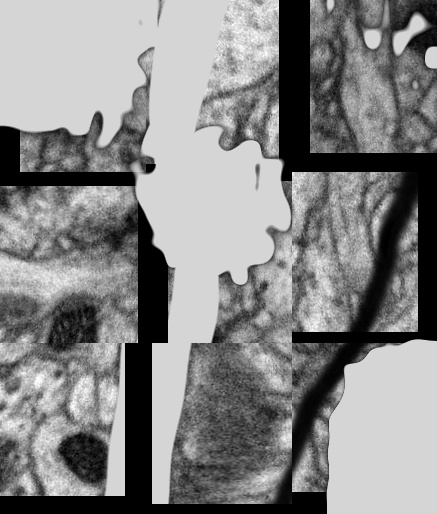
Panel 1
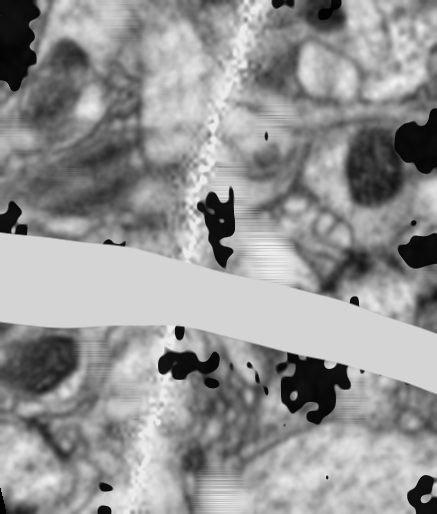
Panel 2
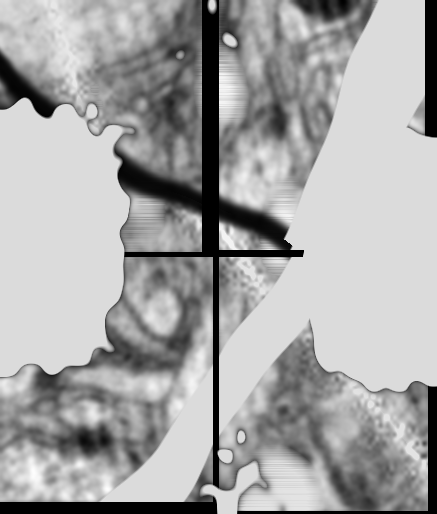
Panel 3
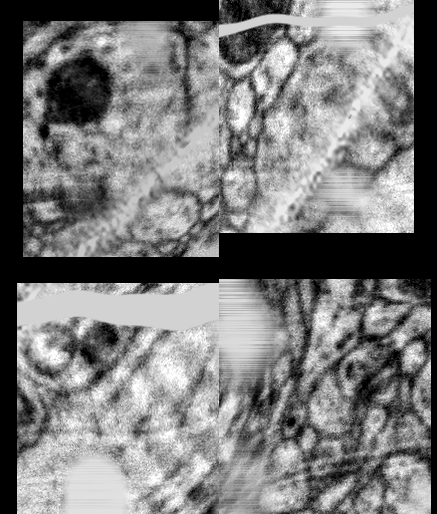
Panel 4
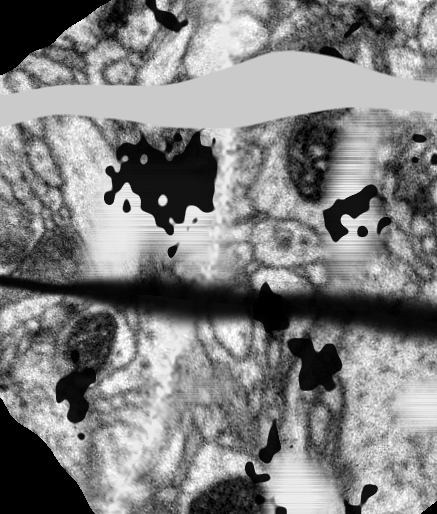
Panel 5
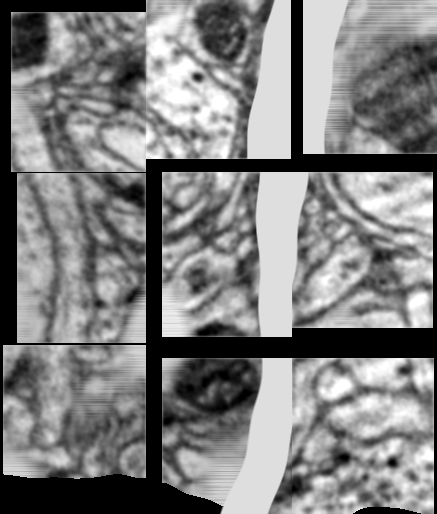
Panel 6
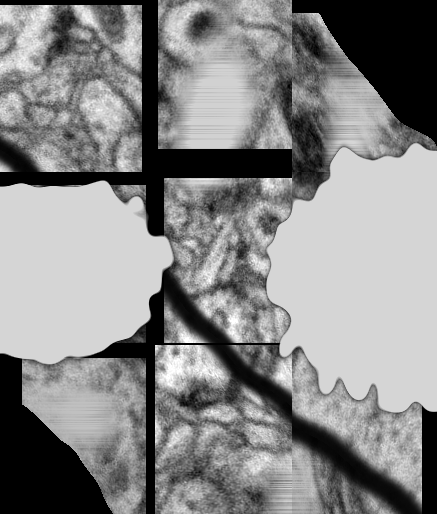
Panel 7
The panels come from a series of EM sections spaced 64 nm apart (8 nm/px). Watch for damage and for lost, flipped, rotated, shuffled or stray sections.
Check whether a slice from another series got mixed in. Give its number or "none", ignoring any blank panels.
4

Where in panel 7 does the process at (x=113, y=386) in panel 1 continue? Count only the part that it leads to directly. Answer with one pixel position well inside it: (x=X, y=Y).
(x=194, y=29)

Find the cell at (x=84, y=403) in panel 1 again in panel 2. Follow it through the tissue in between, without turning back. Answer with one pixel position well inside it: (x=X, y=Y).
(x=345, y=74)

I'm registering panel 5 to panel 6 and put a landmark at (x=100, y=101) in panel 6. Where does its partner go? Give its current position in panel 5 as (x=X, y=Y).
(x=223, y=380)

